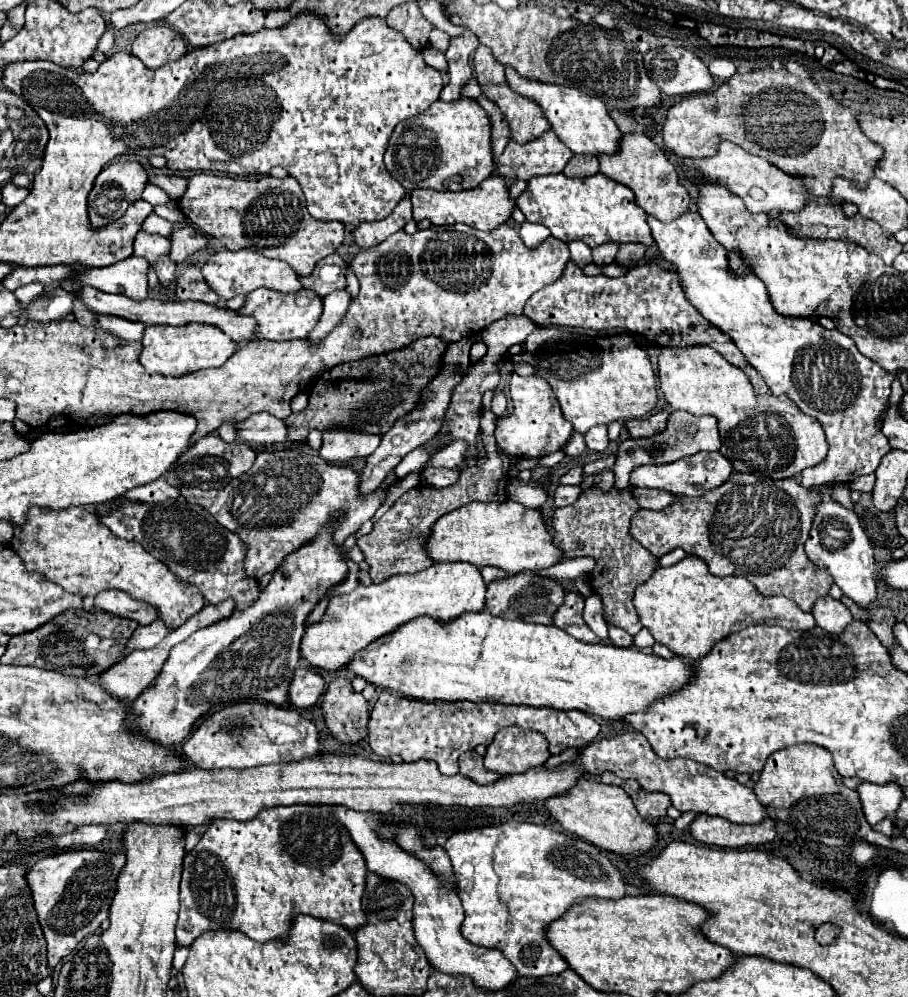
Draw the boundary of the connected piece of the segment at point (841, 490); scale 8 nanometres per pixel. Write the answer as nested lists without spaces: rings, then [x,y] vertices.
[[[841,484],[841,486],[833,486],[833,492],[829,494],[831,500],[835,500],[837,504],[841,504],[843,508],[849,508],[853,510],[853,502],[851,502],[851,488],[847,484]]]

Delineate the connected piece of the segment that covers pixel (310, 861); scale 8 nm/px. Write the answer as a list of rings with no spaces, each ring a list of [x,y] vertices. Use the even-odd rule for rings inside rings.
[[[295,804],[295,806],[279,806],[279,808],[267,808],[263,812],[259,812],[259,816],[255,816],[253,820],[247,822],[237,822],[237,820],[213,820],[207,826],[207,832],[203,834],[203,838],[199,840],[199,844],[185,854],[183,860],[183,880],[181,880],[181,910],[179,910],[179,922],[177,922],[177,946],[179,948],[189,948],[191,942],[207,932],[207,930],[241,930],[245,932],[249,938],[257,940],[257,942],[267,942],[273,938],[283,938],[291,926],[291,920],[297,914],[309,914],[315,918],[325,918],[331,920],[335,924],[345,926],[347,930],[355,930],[359,926],[365,924],[365,912],[361,908],[361,896],[365,890],[365,876],[367,876],[367,866],[365,866],[365,858],[359,852],[359,848],[353,844],[349,832],[343,828],[343,824],[339,824],[333,816],[327,816],[327,810],[319,808],[319,806],[309,806],[309,804]]]

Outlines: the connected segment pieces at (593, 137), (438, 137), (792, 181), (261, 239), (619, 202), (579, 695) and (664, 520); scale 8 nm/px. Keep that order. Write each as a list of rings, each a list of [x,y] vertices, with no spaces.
[[[505,66],[505,78],[513,92],[533,100],[543,110],[543,116],[549,120],[551,130],[557,138],[575,154],[613,154],[617,150],[621,132],[615,120],[609,116],[607,106],[599,98],[591,98],[585,92],[559,84],[543,84],[541,80],[527,80],[519,76],[511,66]]]
[[[471,98],[453,102],[437,100],[423,114],[397,124],[387,152],[385,166],[389,174],[407,190],[433,188],[443,190],[443,182],[455,174],[463,176],[463,188],[475,188],[493,172],[489,150],[491,124],[485,110]]]
[[[723,142],[719,146],[719,152],[711,158],[693,160],[693,168],[707,176],[707,180],[719,180],[721,184],[727,184],[729,190],[739,194],[747,206],[749,212],[771,212],[771,210],[789,210],[797,212],[811,200],[811,192],[807,188],[807,176],[791,176],[783,172],[781,168],[775,168],[769,160],[763,160],[761,156],[753,156],[745,152],[743,148],[735,146],[733,142]]]
[[[195,174],[189,178],[189,186],[177,204],[193,226],[217,238],[225,248],[249,248],[267,258],[283,260],[299,276],[311,274],[315,264],[333,254],[345,236],[341,222],[319,222],[309,216],[305,196],[291,176],[283,180],[271,176],[243,180],[219,174]]]
[[[565,174],[533,176],[515,202],[529,222],[545,224],[551,230],[551,236],[563,242],[581,240],[589,248],[605,242],[641,242],[645,246],[651,246],[653,242],[645,212],[635,204],[631,188],[613,182],[605,174],[587,178],[567,178]]]
[[[475,612],[475,614],[461,614],[455,620],[443,622],[443,620],[431,620],[431,616],[419,616],[419,620],[411,620],[407,624],[401,624],[395,632],[391,632],[389,636],[381,636],[379,640],[373,640],[367,648],[363,648],[363,652],[359,652],[359,656],[355,656],[355,660],[351,660],[351,664],[347,664],[347,670],[353,672],[355,676],[361,676],[363,680],[367,680],[373,686],[379,688],[389,688],[393,692],[399,692],[407,698],[419,698],[419,700],[445,700],[445,702],[455,702],[455,700],[473,700],[473,702],[501,702],[501,704],[529,704],[529,706],[549,706],[549,708],[557,708],[557,710],[583,710],[607,720],[621,720],[627,714],[633,712],[641,712],[645,710],[655,698],[665,696],[669,692],[673,692],[675,688],[679,690],[691,676],[691,664],[685,658],[671,658],[665,660],[657,654],[643,654],[641,650],[633,650],[633,648],[619,648],[613,644],[587,644],[587,642],[579,642],[573,636],[569,636],[567,632],[563,632],[557,626],[543,626],[543,624],[531,624],[531,622],[523,622],[523,620],[503,620],[497,618],[489,612]]]
[[[731,472],[719,488],[713,488],[703,496],[689,498],[675,494],[675,504],[659,512],[641,508],[631,518],[631,536],[657,558],[675,548],[683,548],[687,554],[703,558],[715,576],[745,576],[763,596],[785,596],[795,600],[803,612],[811,612],[815,600],[827,596],[833,586],[833,578],[819,570],[803,552],[819,500],[823,498],[815,490],[799,486],[793,478],[771,480],[755,474]]]

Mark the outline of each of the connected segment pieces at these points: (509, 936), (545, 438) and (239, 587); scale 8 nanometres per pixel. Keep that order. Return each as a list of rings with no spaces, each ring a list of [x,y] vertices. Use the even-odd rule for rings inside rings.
[[[503,822],[499,826],[483,826],[461,830],[447,838],[445,852],[451,858],[457,878],[459,898],[465,908],[461,934],[465,940],[485,948],[497,948],[515,966],[519,976],[549,976],[567,970],[567,962],[547,944],[545,928],[559,918],[579,898],[621,898],[625,896],[625,878],[611,860],[593,844],[549,830],[529,822]]]
[[[515,372],[511,374],[511,398],[513,398],[513,414],[497,420],[497,446],[511,456],[517,458],[543,458],[547,454],[559,452],[567,446],[573,428],[561,414],[559,402],[551,390],[551,386],[539,378],[519,378]]]
[[[131,500],[131,502],[121,502],[117,508],[113,508],[109,502],[105,502],[101,506],[95,506],[95,514],[97,514],[99,522],[103,526],[107,526],[115,536],[139,542],[157,560],[163,560],[175,576],[179,576],[183,582],[197,586],[199,592],[203,594],[203,598],[211,604],[219,604],[227,598],[233,598],[235,600],[235,612],[239,612],[243,608],[249,608],[255,602],[255,598],[261,594],[259,580],[251,578],[251,576],[247,576],[247,572],[243,572],[243,560],[245,560],[245,554],[247,554],[247,544],[243,544],[239,540],[239,536],[235,536],[235,532],[217,524],[215,518],[209,512],[205,512],[201,506],[195,506],[195,504],[177,506],[177,502],[135,504],[135,500]]]

